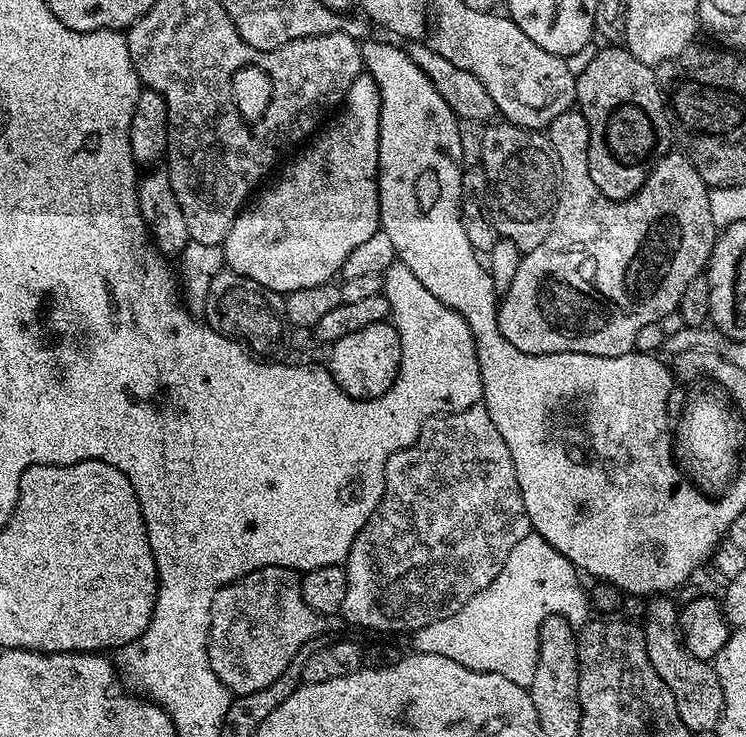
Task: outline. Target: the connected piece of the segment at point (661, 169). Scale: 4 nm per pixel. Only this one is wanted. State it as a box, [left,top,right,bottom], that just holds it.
[498,110,718,356]

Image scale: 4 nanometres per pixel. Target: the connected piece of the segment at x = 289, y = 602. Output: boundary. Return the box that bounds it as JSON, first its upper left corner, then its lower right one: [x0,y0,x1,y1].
[208,566,322,696]

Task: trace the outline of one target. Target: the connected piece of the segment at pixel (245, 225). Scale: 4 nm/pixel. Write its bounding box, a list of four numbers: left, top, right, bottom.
[222,74,380,294]

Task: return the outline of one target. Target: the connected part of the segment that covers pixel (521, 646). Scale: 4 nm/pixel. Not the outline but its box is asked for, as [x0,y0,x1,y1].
[411,531,592,689]

